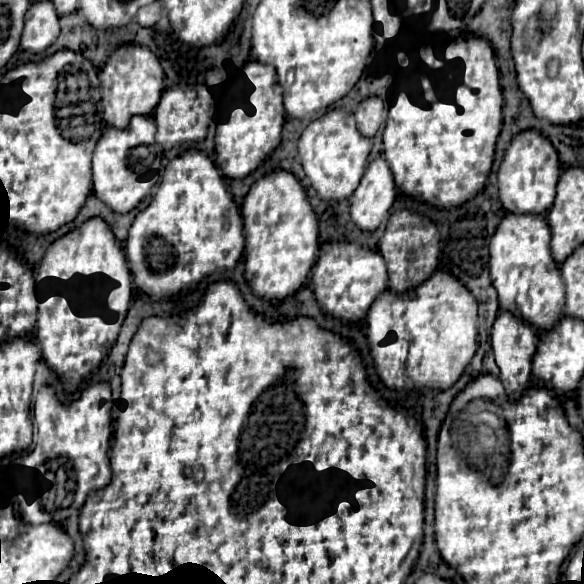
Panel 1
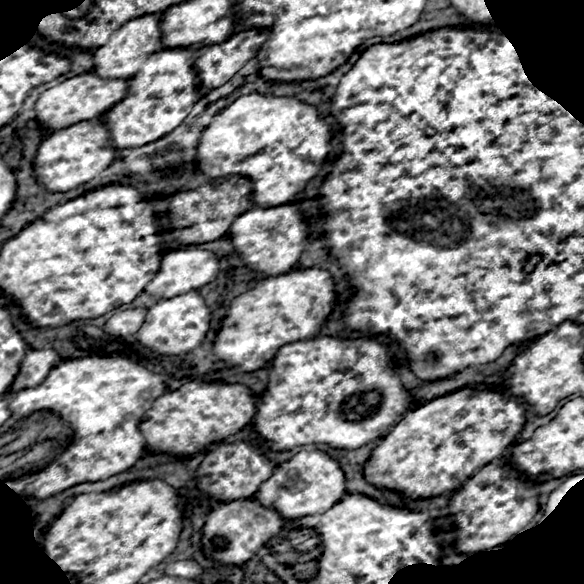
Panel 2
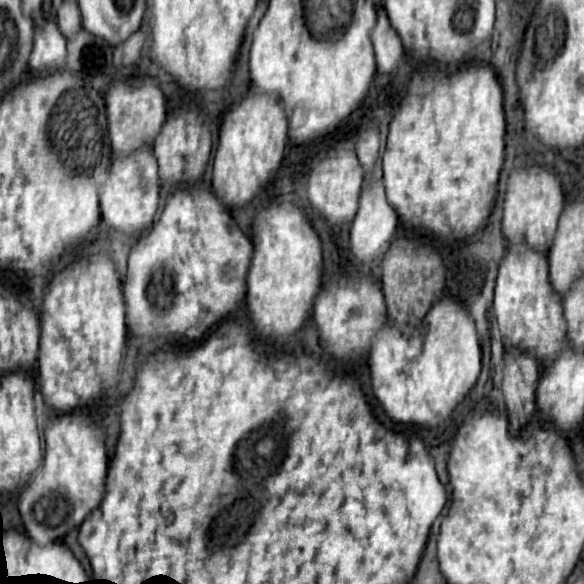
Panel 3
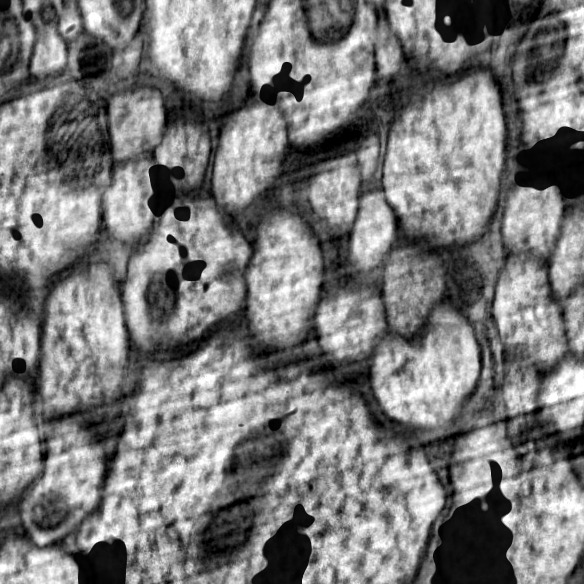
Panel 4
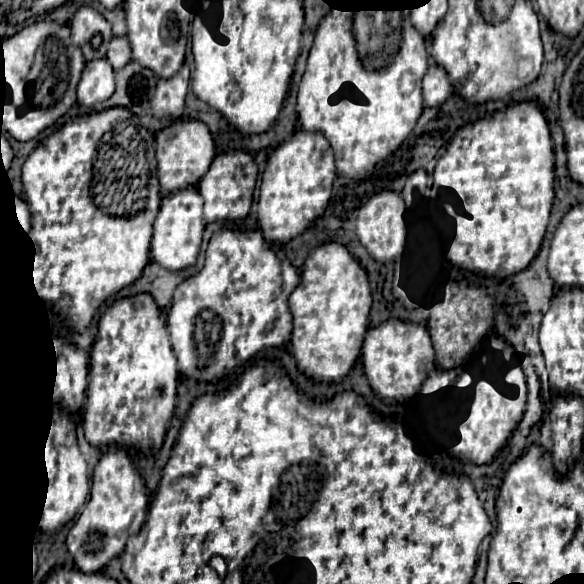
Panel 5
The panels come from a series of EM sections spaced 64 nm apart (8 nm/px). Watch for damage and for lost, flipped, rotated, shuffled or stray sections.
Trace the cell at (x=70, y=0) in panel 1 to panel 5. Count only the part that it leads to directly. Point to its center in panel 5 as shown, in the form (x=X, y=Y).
(x=119, y=54)

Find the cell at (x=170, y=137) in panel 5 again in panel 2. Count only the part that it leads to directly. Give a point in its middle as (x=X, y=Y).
(x=232, y=531)

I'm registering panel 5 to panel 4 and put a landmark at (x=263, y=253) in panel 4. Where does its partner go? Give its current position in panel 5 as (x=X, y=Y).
(x=310, y=277)

